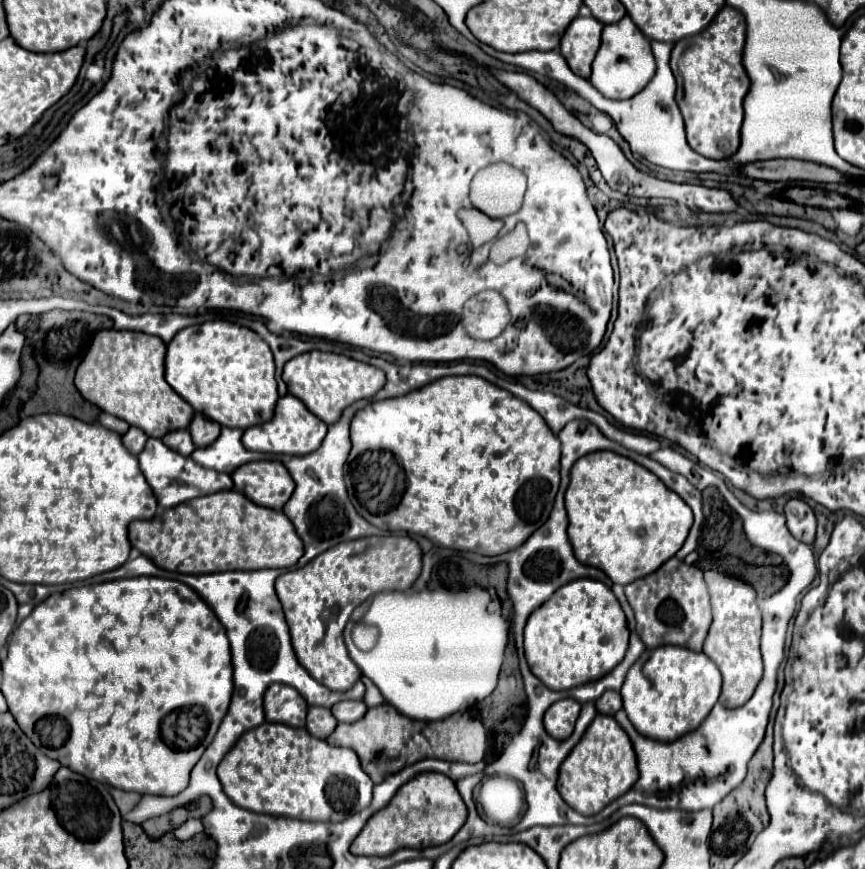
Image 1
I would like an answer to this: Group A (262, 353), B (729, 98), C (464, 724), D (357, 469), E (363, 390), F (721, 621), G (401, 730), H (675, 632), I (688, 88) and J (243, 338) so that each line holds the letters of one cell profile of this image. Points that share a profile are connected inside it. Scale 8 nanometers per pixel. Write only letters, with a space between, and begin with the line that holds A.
A J
B I
C G
D
E
F
H

